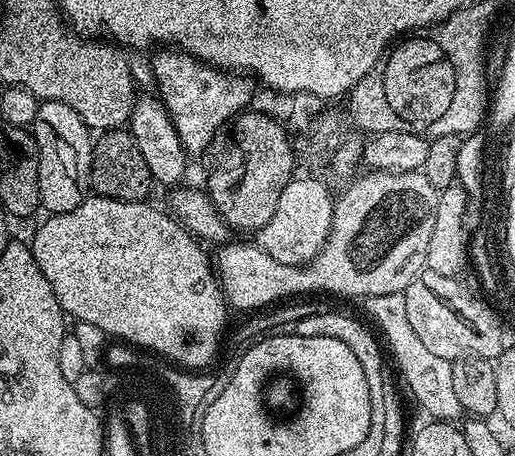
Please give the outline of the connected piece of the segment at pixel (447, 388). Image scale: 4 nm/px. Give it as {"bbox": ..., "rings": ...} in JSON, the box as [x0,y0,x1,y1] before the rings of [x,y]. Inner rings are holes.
{"bbox":[365,293,464,421],"rings":[[[399,293],[396,295],[372,295],[369,296],[365,300],[366,307],[368,310],[370,310],[370,315],[372,318],[375,319],[376,322],[378,322],[377,330],[381,332],[383,331],[384,334],[386,334],[386,343],[385,346],[388,348],[390,346],[390,351],[392,354],[394,354],[394,359],[396,362],[398,362],[398,371],[402,376],[400,376],[401,382],[406,383],[408,385],[408,388],[411,389],[411,392],[415,394],[414,403],[417,404],[417,406],[422,406],[424,410],[427,411],[428,414],[430,414],[429,418],[434,421],[458,421],[463,418],[464,412],[462,409],[462,406],[460,405],[460,401],[456,398],[456,389],[452,389],[452,362],[449,359],[445,359],[444,357],[436,357],[436,353],[432,353],[425,345],[423,345],[420,341],[420,337],[416,337],[415,331],[412,329],[412,325],[408,325],[408,313],[404,313],[404,294]]]}

